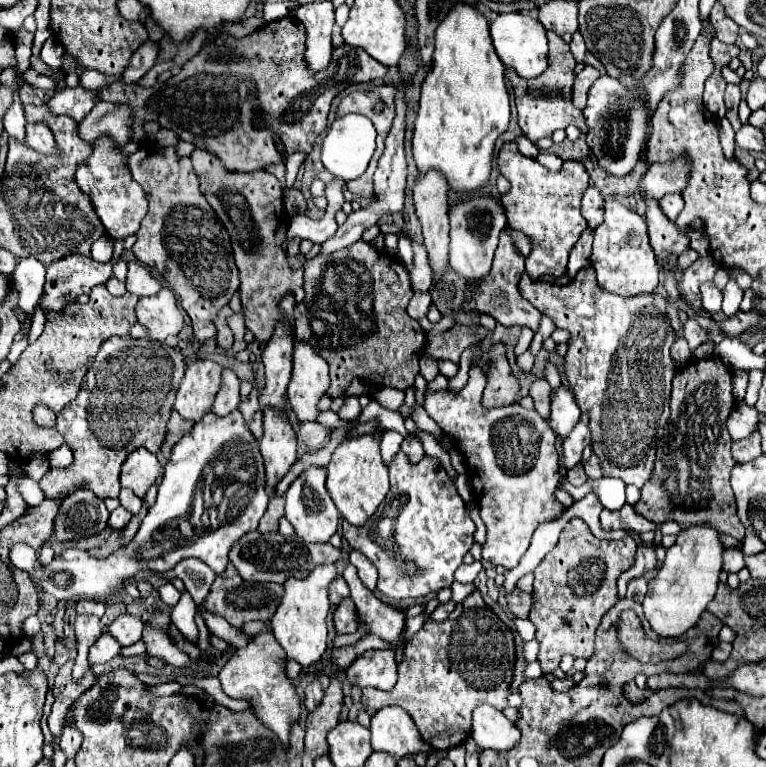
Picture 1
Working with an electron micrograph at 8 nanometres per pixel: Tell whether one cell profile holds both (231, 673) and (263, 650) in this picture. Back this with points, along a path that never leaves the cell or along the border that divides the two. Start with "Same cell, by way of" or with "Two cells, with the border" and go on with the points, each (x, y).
Same cell, by way of (249, 662)

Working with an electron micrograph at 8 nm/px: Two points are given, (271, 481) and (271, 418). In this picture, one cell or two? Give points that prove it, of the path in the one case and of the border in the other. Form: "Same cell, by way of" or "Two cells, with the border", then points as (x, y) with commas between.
Same cell, by way of (277, 451)

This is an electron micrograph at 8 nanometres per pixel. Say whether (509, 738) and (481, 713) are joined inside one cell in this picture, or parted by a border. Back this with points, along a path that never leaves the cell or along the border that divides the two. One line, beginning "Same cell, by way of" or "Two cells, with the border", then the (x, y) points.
Same cell, by way of (494, 727)

